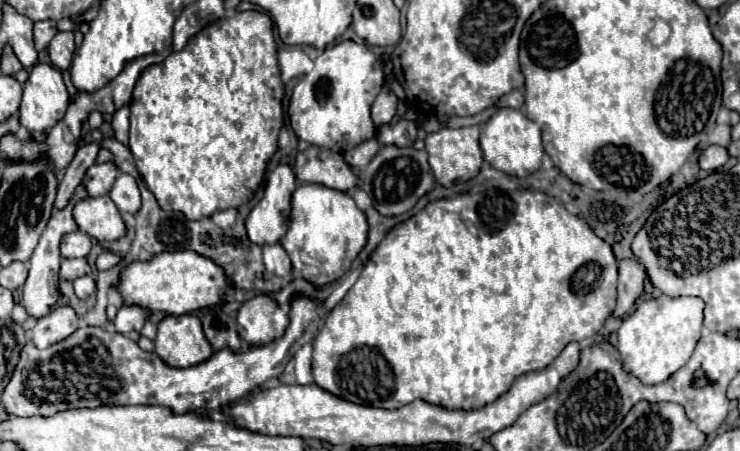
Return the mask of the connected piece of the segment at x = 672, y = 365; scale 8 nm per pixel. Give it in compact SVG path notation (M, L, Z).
M661 295L641 303L635 313L623 319L617 335L617 351L623 359L623 371L637 377L645 385L663 383L677 369L681 369L699 341L703 325L703 301L697 297L677 297L671 299Z

